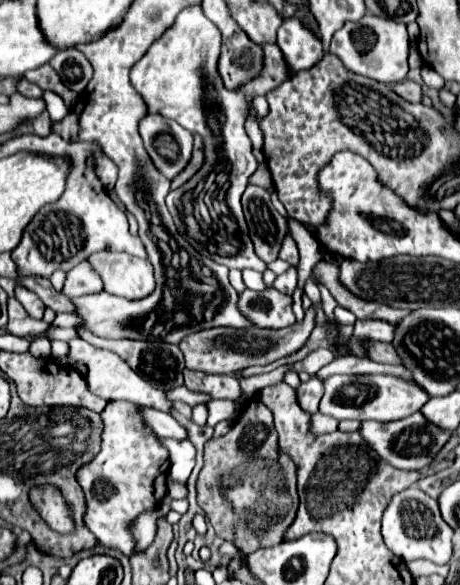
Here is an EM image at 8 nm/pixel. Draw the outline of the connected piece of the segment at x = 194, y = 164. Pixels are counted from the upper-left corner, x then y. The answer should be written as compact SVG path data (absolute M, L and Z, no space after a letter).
M194 136L194 152L192 152L192 158L190 158L188 166L172 180L172 188L182 186L202 166L202 160L204 160L204 156L202 156L202 140L200 140L200 136Z

